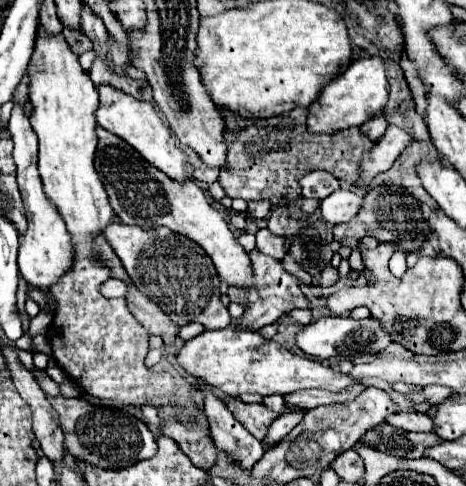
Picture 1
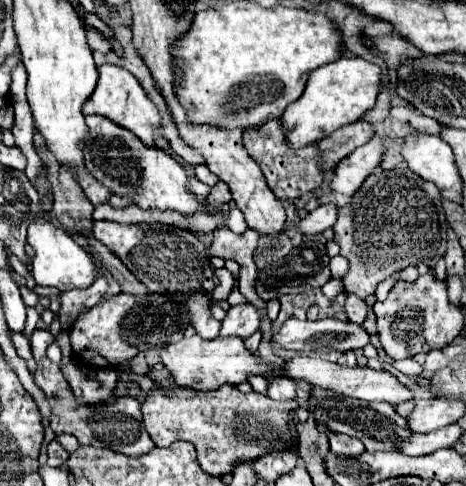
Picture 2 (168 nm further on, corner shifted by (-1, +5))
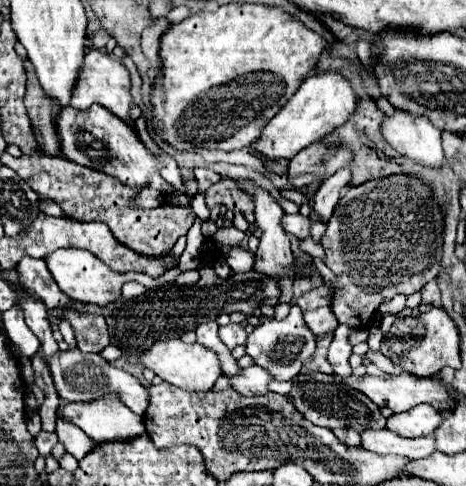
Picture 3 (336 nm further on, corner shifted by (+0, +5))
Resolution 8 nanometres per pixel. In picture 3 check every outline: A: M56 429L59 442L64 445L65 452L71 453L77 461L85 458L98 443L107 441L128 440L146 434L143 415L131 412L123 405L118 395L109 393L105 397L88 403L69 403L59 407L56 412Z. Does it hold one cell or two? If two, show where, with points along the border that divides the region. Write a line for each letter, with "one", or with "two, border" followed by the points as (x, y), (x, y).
A: two, border (57, 417), (59, 416), (72, 422), (96, 443)

